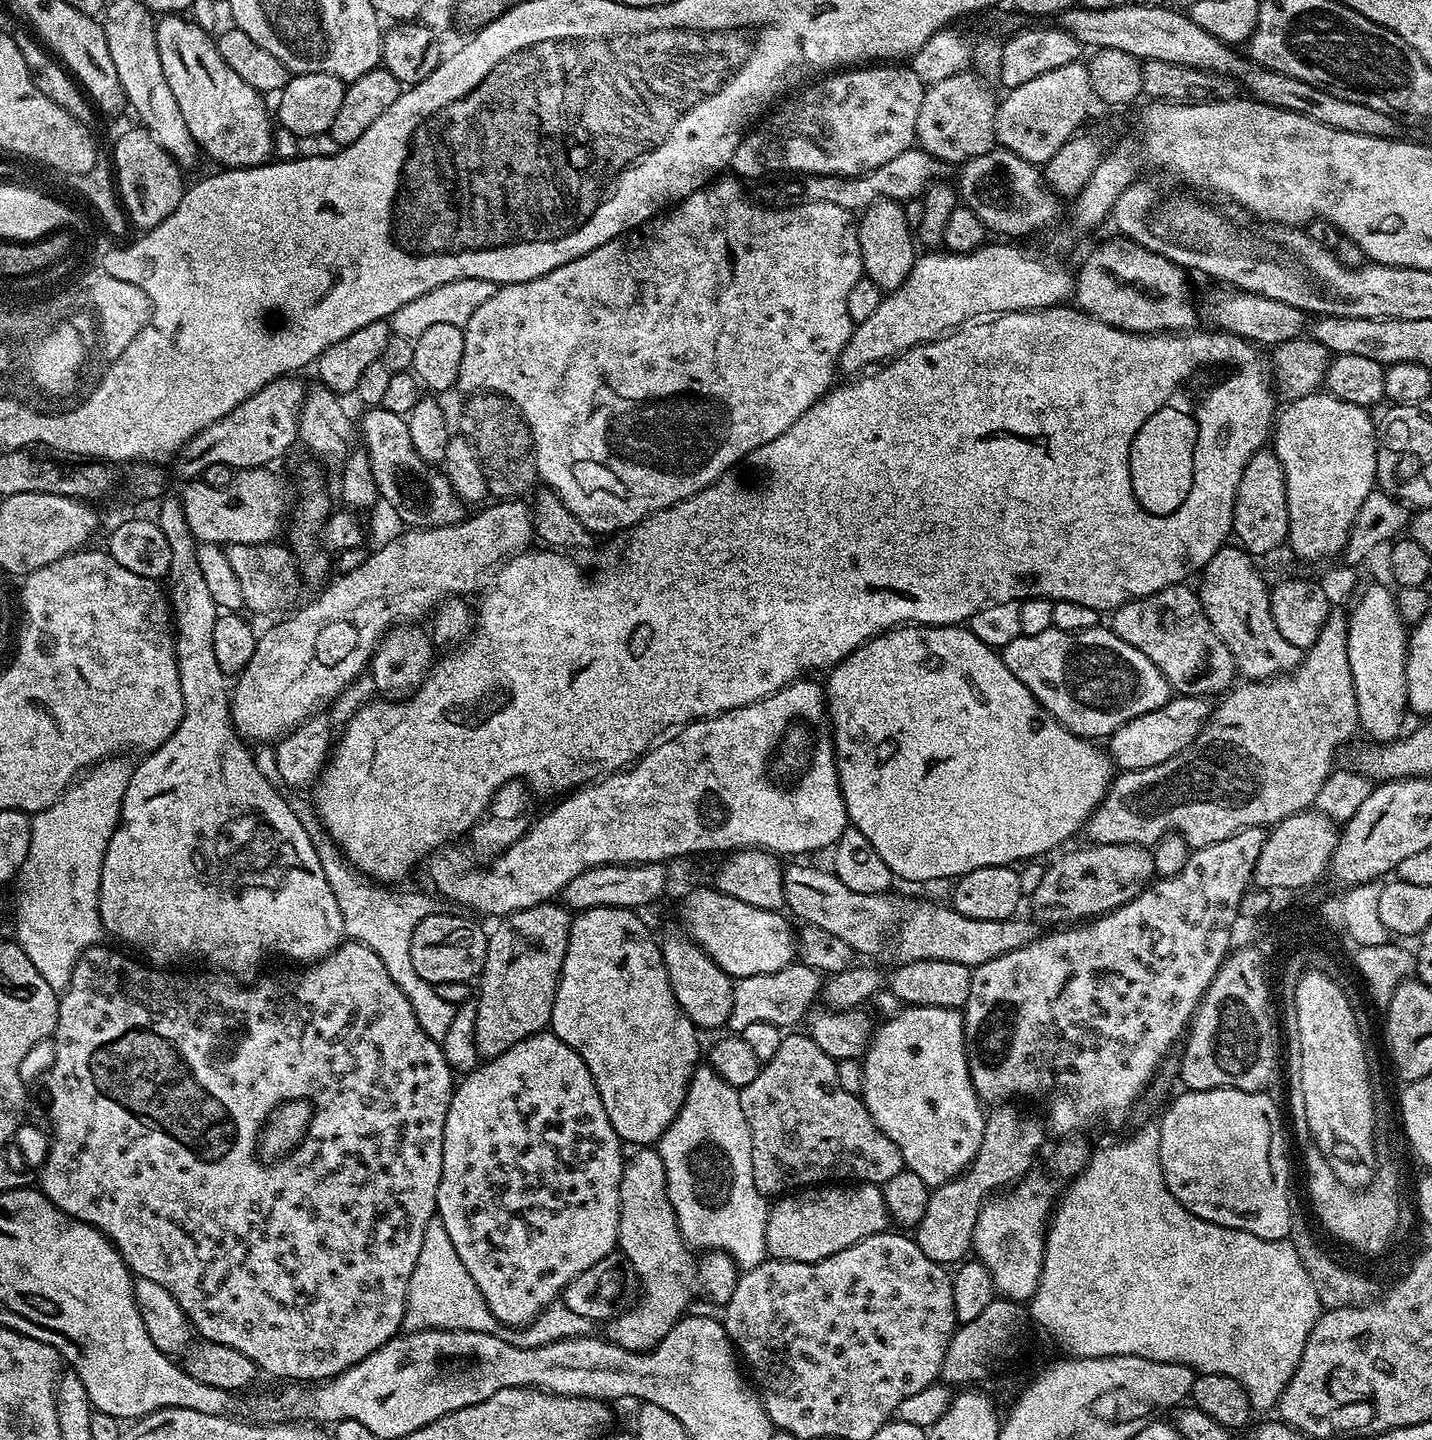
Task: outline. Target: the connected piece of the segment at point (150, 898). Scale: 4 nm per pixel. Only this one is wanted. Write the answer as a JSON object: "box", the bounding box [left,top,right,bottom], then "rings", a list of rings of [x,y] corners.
{"box":[100,498,345,974],"rings":[[[172,498],[172,500],[159,501],[160,504],[160,516],[158,515],[158,523],[162,534],[166,534],[166,542],[170,542],[170,570],[166,577],[166,595],[168,597],[169,605],[172,609],[172,622],[174,625],[174,647],[176,649],[176,661],[178,662],[178,676],[179,681],[182,682],[182,702],[184,703],[184,717],[182,722],[178,726],[178,730],[174,730],[174,734],[170,734],[170,738],[166,738],[166,742],[162,742],[162,746],[155,748],[153,752],[147,753],[143,757],[144,760],[139,765],[138,763],[132,769],[132,777],[130,782],[126,786],[126,794],[122,798],[122,810],[120,811],[120,822],[116,825],[114,834],[110,838],[110,846],[106,846],[104,851],[104,865],[102,866],[102,874],[100,875],[100,921],[104,923],[104,932],[107,935],[117,936],[124,944],[129,944],[132,948],[137,948],[141,952],[139,955],[143,957],[145,961],[151,962],[156,966],[176,966],[179,960],[205,960],[208,964],[213,964],[213,969],[223,970],[228,974],[237,974],[236,972],[248,972],[251,968],[256,968],[260,964],[260,960],[264,960],[267,956],[285,956],[288,960],[300,960],[296,962],[315,962],[321,960],[323,956],[329,956],[332,951],[345,939],[343,930],[343,922],[341,911],[338,910],[337,899],[334,896],[330,885],[326,882],[326,876],[322,872],[322,865],[318,860],[318,854],[315,853],[314,844],[310,840],[310,834],[303,829],[302,822],[298,820],[298,815],[294,814],[294,810],[291,809],[289,804],[289,797],[284,797],[277,785],[266,782],[266,774],[262,774],[262,770],[258,770],[256,765],[256,757],[250,751],[248,752],[249,745],[245,743],[239,732],[232,725],[232,705],[230,703],[230,676],[229,673],[223,672],[218,667],[218,662],[214,655],[214,622],[218,615],[218,609],[214,602],[213,596],[210,594],[210,590],[206,586],[206,578],[202,578],[202,569],[198,566],[198,550],[196,545],[198,543],[196,536],[188,529],[188,523],[186,522],[186,514],[182,510],[179,499]]]}

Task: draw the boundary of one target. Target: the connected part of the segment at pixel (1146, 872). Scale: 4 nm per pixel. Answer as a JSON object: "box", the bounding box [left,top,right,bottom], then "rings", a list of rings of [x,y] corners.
{"box":[1031,843,1156,926],"rings":[[[1093,843],[1087,847],[1076,848],[1065,856],[1057,855],[1057,860],[1041,874],[1032,892],[1031,913],[1041,925],[1066,926],[1113,912],[1153,883],[1156,876],[1154,858],[1147,847],[1141,844]]]}

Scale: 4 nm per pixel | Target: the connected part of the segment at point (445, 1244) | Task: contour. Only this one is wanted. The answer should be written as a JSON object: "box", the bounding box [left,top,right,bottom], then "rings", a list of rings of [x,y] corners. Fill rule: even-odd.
{"box":[403,1218,498,1332],"rings":[[[439,1218],[426,1222],[422,1250],[414,1274],[410,1274],[403,1327],[409,1332],[425,1332],[427,1328],[496,1332],[498,1328],[486,1298],[482,1298],[478,1286],[474,1286],[474,1278],[462,1266],[458,1250],[454,1250],[454,1242],[450,1242],[450,1234],[446,1234],[446,1226],[442,1226]]]}

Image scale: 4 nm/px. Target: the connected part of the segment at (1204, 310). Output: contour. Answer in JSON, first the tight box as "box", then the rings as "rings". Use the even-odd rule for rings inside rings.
{"box":[1198,290,1306,346],"rings":[[[1222,290],[1212,292],[1198,302],[1198,314],[1206,318],[1213,329],[1229,332],[1232,336],[1240,336],[1243,340],[1251,340],[1257,346],[1275,346],[1289,342],[1291,339],[1303,337],[1306,332],[1306,314],[1298,310],[1298,306],[1286,306],[1286,302],[1278,302],[1274,298],[1256,296],[1252,292],[1239,290]]]}

